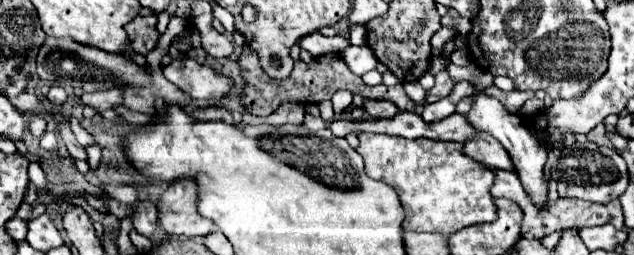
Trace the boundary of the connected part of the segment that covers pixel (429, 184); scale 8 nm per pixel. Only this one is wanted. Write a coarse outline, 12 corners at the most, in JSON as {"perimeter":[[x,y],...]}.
{"perimeter":[[360,132],[404,230],[497,219],[494,172],[462,144]]}

